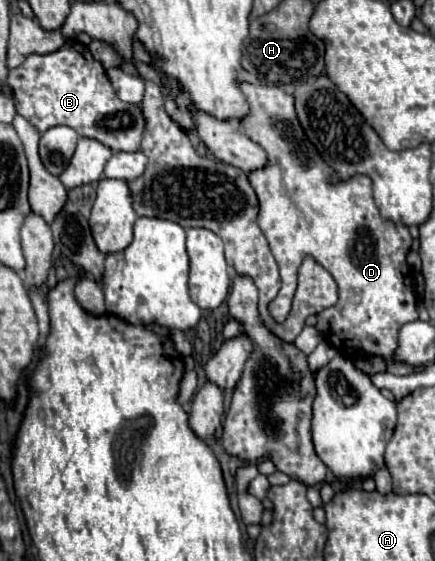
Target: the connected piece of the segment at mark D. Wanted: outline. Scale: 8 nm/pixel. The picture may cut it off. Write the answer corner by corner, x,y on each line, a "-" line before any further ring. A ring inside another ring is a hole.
247,82
241,84
241,90
251,106
251,114
243,118
241,130
253,142
263,146
263,150
267,150
267,156
271,158
271,166
267,166
267,170
255,170
255,174
249,174
249,182
259,198
257,224
263,230
277,264
281,264
281,290
268,306
270,314
277,322
283,322
287,318
291,310
288,299
293,299
297,290
297,270
301,268
307,256
313,256
315,262
321,264
335,278
339,286
339,302
317,316
315,328
319,332
327,328
339,340
357,340
357,348
369,356
379,356
387,364
387,372
391,374
405,376
417,372
415,366
395,360
399,328
419,318
417,300
411,282
411,270
405,260
413,242
407,226
393,224
379,214
371,194
371,180
367,176
355,176
335,186
329,184
327,176
331,170
319,158
311,142
307,142
299,126
299,120
295,118
291,94
285,94
277,86
253,86

